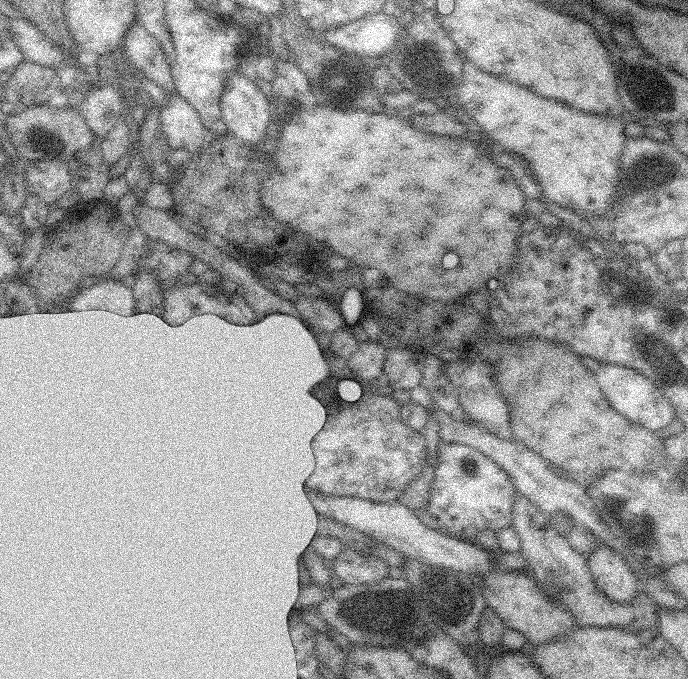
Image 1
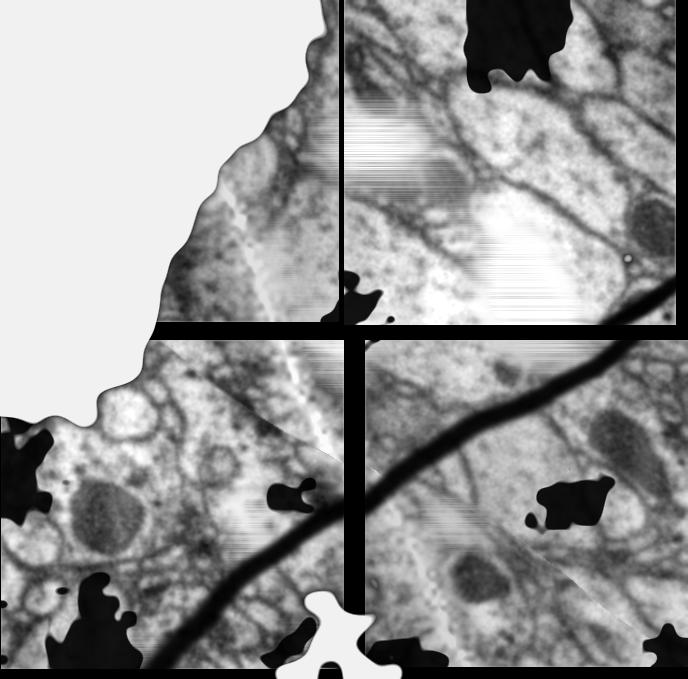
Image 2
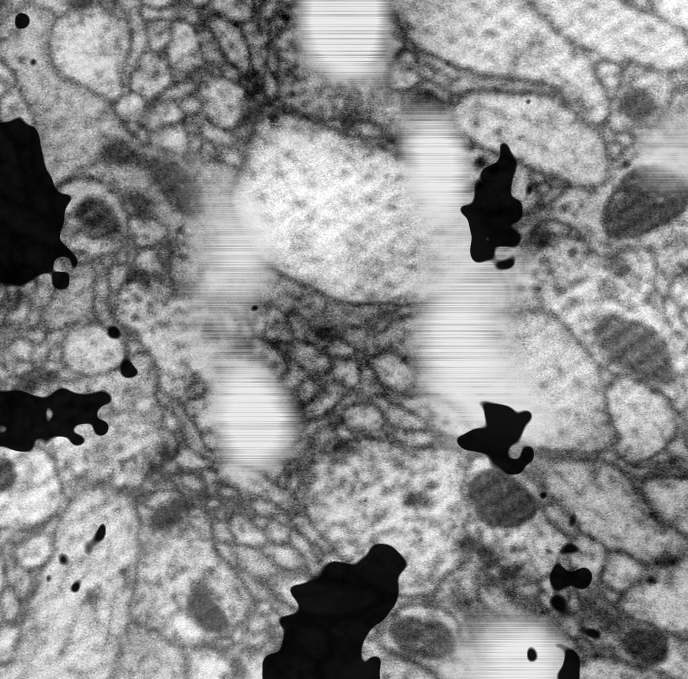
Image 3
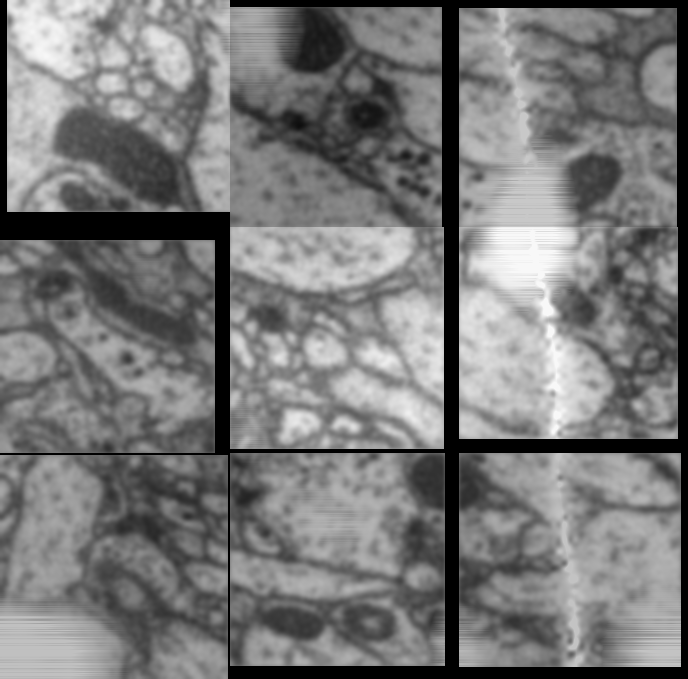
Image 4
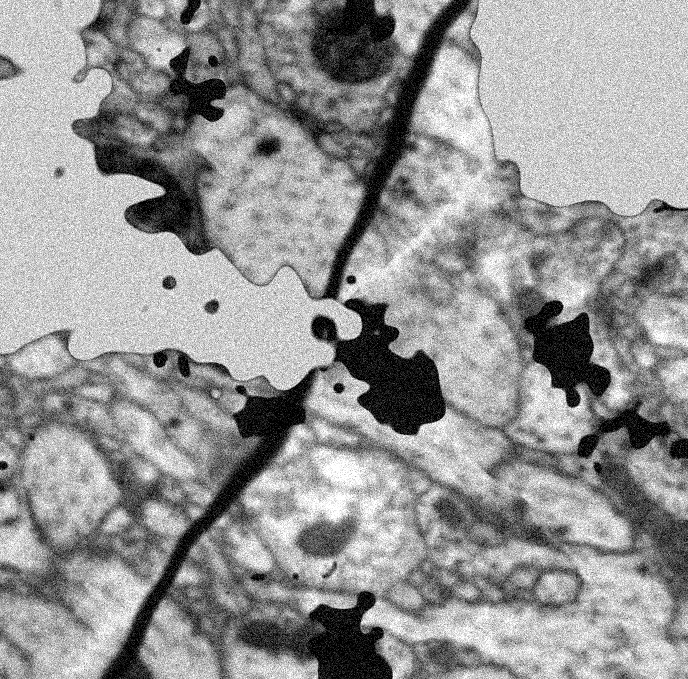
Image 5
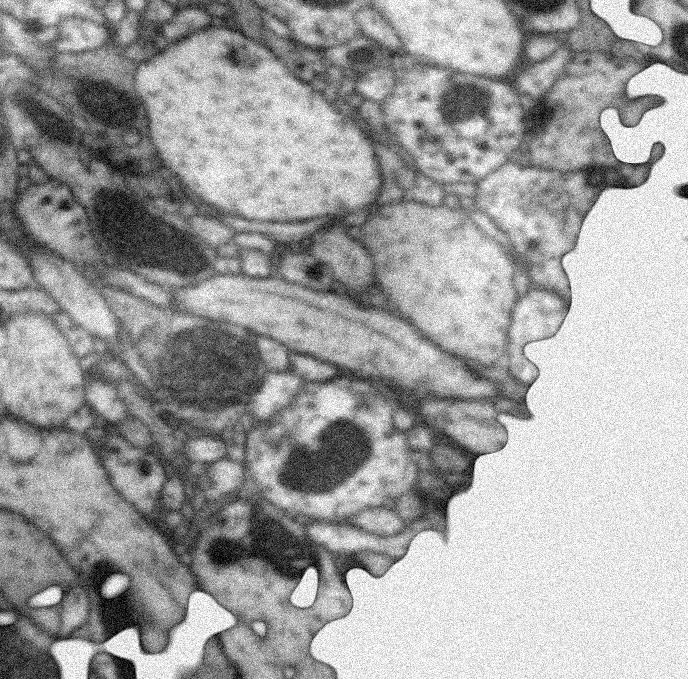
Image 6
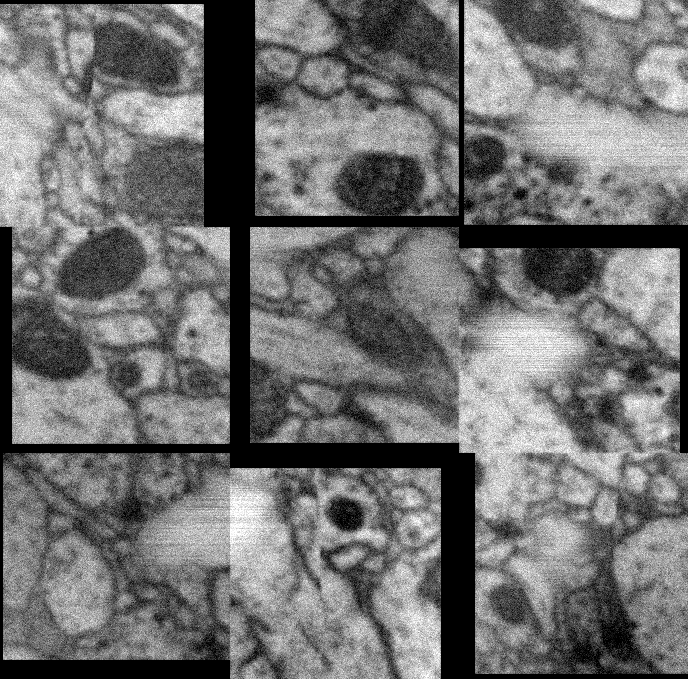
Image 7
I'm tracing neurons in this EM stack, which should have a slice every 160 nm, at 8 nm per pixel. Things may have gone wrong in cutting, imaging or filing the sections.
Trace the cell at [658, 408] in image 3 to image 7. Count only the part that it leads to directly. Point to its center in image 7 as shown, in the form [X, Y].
[77, 585]

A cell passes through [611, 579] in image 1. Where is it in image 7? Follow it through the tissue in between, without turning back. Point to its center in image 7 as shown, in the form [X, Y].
[323, 76]

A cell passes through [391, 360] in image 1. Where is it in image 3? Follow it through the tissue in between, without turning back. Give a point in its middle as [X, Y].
[391, 369]

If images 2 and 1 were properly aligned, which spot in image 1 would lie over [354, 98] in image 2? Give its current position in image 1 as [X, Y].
[329, 2]

